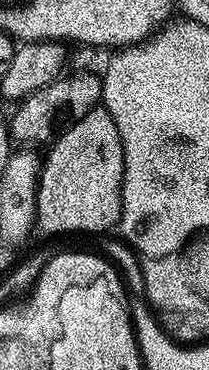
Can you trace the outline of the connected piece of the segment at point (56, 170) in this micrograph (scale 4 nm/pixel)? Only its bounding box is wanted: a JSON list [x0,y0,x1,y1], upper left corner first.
[37,106,123,232]

